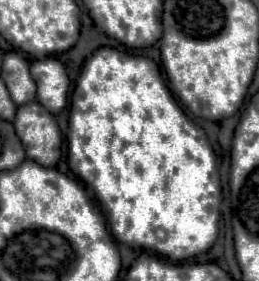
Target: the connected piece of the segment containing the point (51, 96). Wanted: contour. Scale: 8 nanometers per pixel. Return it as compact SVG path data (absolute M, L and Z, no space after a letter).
M52 57L42 59L42 61L32 61L30 73L32 73L32 79L38 87L38 91L36 91L38 101L52 115L60 113L66 107L68 89L70 89L70 81L68 81L64 65Z

